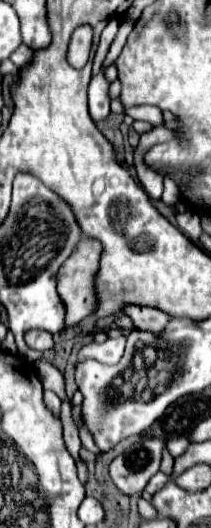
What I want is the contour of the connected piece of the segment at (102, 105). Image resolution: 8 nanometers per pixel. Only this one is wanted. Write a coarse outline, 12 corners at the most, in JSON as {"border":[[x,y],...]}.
{"border":[[103,75],[89,83],[89,113],[93,121],[109,115],[109,83]]}

